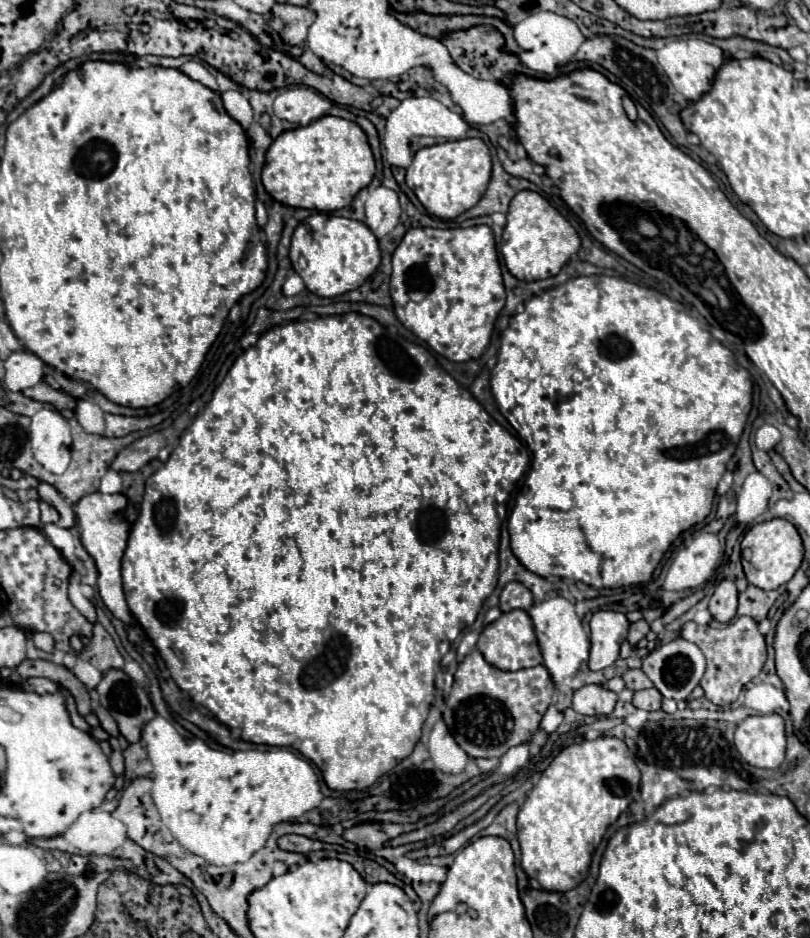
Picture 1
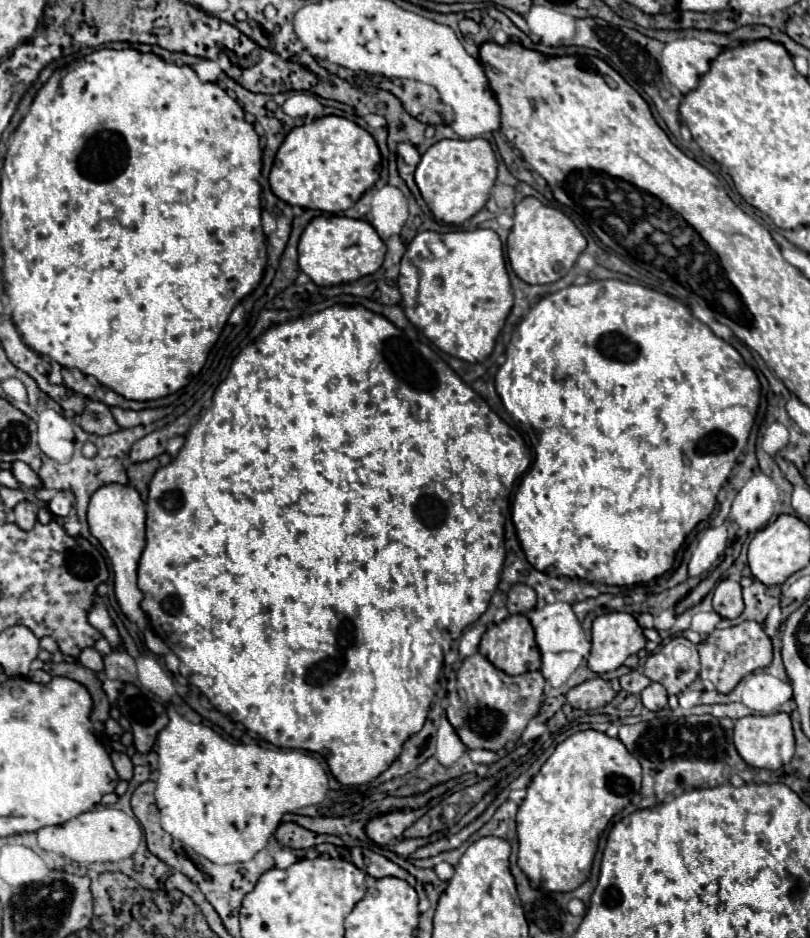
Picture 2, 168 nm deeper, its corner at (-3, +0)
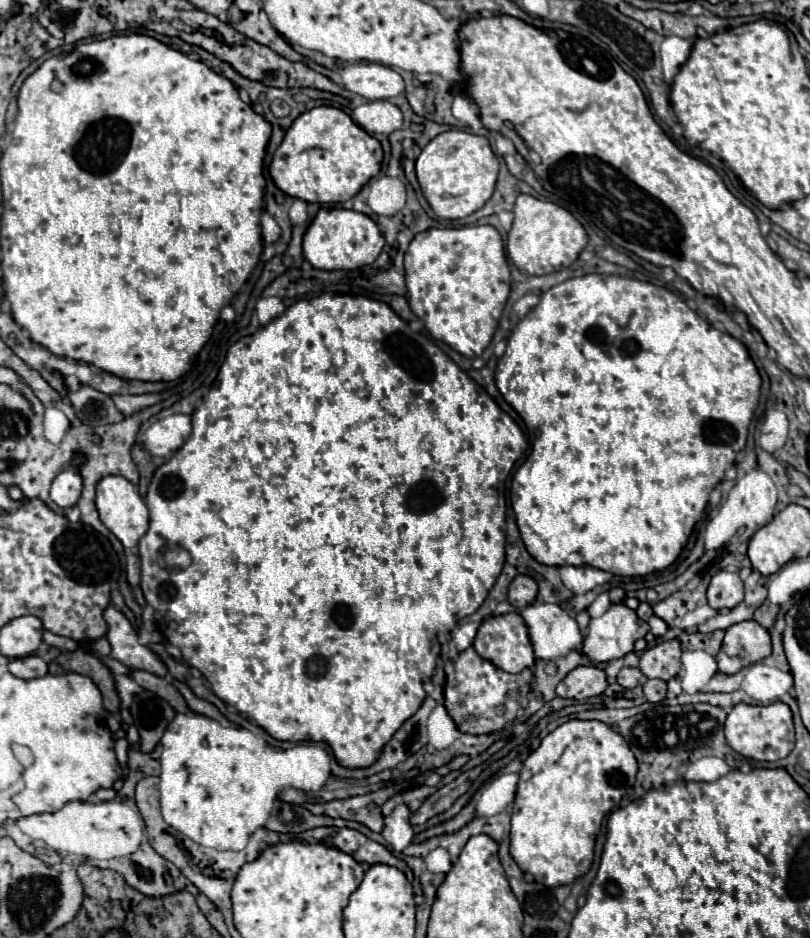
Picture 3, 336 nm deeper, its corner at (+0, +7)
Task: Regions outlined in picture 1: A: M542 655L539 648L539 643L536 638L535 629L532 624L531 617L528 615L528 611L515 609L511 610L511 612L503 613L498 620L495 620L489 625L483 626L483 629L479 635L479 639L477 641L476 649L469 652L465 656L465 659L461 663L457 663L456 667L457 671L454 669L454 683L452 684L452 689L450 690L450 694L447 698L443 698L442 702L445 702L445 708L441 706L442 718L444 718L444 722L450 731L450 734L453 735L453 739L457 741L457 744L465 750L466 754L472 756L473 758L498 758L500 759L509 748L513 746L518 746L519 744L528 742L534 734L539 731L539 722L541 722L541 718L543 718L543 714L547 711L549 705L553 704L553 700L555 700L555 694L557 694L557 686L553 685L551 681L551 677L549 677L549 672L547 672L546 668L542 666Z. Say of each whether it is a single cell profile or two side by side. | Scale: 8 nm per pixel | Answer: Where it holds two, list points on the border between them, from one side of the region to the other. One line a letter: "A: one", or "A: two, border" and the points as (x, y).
A: two, border (476, 648), (492, 665), (507, 671), (541, 665)

